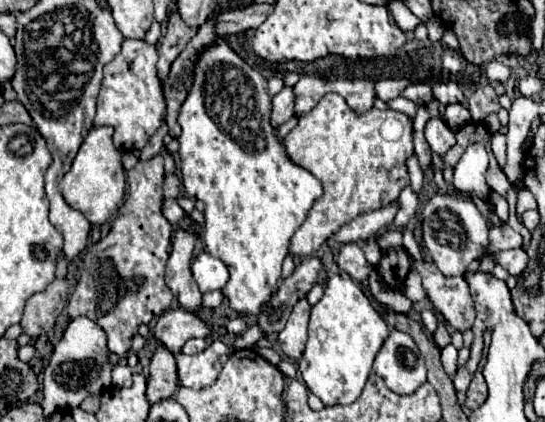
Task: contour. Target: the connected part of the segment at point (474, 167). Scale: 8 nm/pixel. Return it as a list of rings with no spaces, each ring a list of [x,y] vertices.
[[[473,143],[465,149],[459,163],[455,165],[455,177],[453,185],[459,191],[469,191],[477,197],[481,197],[489,205],[489,185],[485,183],[485,171],[487,171],[487,151],[481,143]]]

